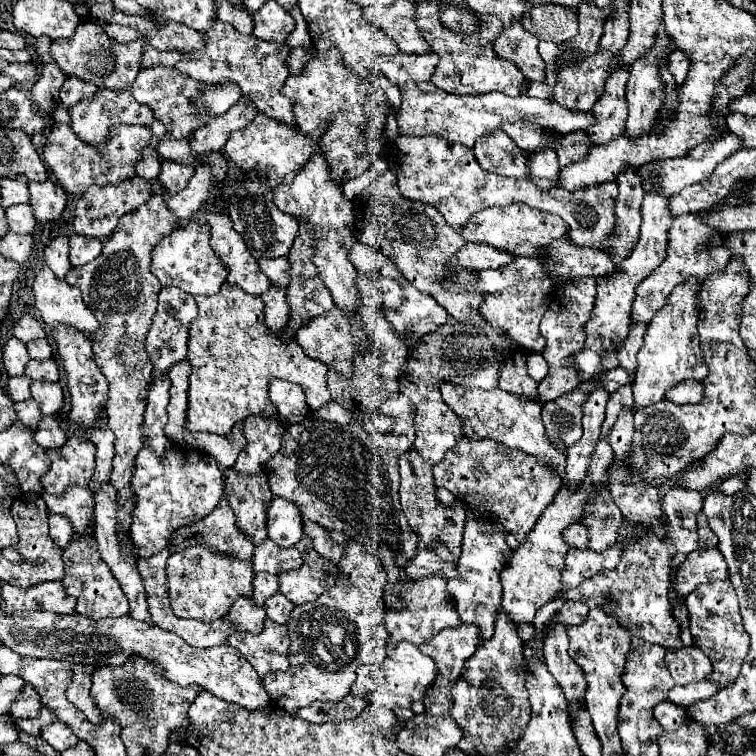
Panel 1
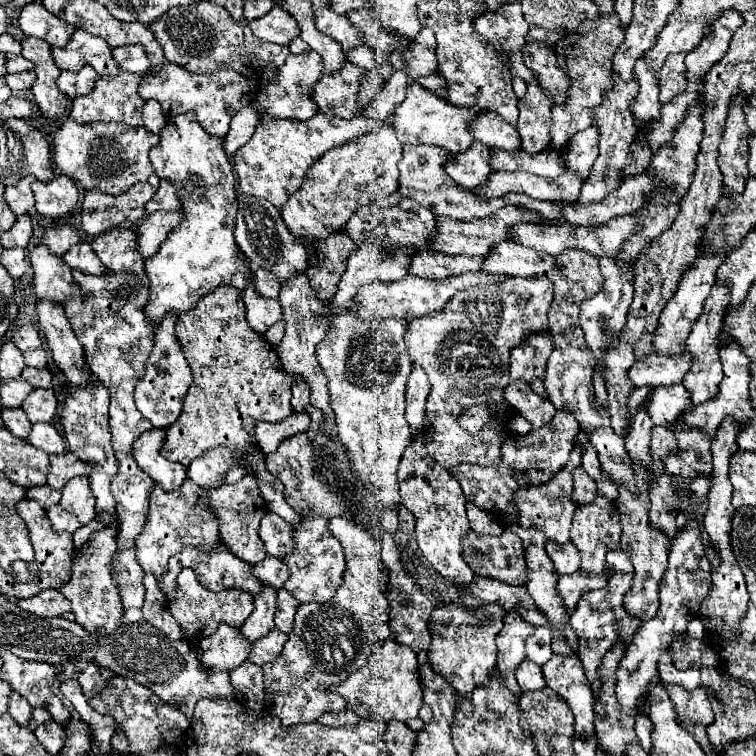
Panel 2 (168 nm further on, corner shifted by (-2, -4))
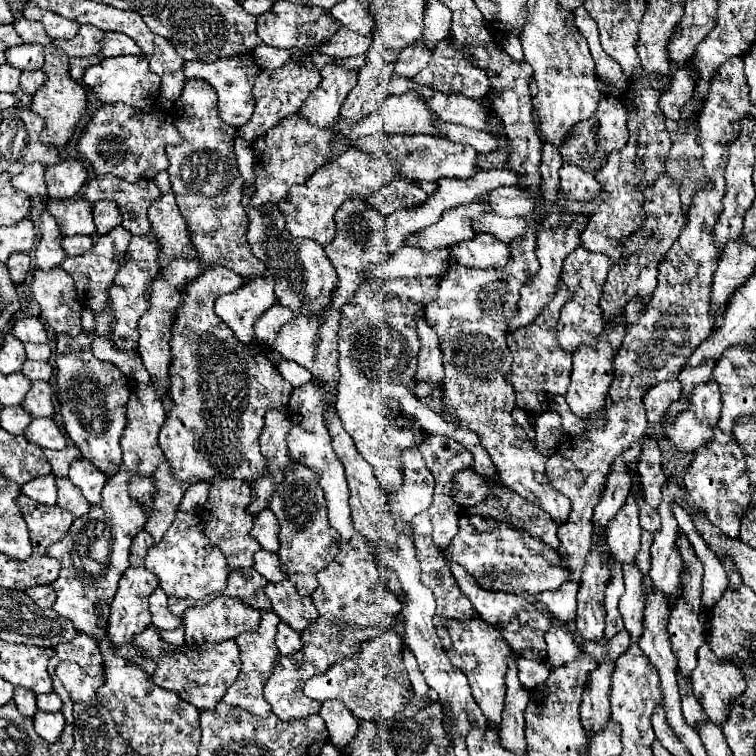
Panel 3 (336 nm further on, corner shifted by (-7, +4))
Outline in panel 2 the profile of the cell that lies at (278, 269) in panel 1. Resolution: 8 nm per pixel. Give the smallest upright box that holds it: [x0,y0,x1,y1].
[255,270,279,298]

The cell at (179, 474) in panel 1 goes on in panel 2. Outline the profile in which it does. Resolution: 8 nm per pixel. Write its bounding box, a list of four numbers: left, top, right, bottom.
[135,478,219,580]

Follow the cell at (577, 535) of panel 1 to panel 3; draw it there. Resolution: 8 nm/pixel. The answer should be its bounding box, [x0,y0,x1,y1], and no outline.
[446,516,570,594]

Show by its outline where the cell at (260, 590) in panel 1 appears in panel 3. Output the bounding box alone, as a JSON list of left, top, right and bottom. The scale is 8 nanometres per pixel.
[224,612,280,717]

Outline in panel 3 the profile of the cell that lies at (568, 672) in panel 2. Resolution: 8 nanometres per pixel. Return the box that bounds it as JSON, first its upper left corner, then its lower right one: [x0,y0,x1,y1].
[546,626,580,666]

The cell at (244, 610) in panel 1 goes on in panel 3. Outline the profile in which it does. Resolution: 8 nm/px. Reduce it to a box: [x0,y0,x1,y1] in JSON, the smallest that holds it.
[152,640,242,710]

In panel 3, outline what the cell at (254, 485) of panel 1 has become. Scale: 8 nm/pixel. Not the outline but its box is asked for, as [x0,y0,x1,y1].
[200,478,260,568]

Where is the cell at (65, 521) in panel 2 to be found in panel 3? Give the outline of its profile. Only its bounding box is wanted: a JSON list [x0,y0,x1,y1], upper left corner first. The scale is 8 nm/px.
[56,478,90,516]

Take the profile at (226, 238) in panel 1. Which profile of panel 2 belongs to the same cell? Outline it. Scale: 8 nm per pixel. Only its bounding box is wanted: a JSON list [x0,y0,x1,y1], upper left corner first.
[241,272,283,334]

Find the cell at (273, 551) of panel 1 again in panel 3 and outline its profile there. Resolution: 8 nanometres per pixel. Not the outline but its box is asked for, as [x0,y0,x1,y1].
[254,550,286,582]

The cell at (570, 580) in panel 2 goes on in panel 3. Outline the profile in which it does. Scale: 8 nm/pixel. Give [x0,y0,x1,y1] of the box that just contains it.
[540,580,578,622]

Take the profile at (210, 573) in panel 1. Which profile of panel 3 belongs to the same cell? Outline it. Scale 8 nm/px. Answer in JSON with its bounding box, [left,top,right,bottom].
[184,598,260,646]

